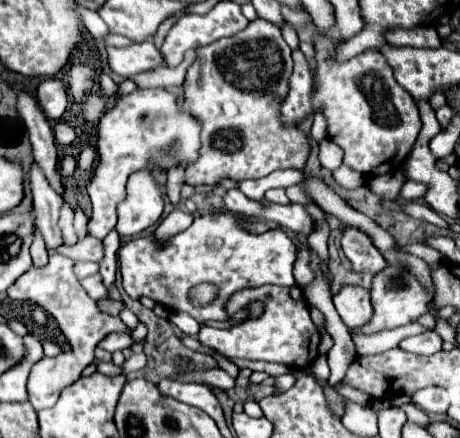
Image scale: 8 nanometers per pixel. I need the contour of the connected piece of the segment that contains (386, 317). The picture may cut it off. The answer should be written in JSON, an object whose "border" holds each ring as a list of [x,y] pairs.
{"border":[[[387,266],[383,268],[375,278],[373,278],[373,288],[371,288],[371,304],[373,304],[373,318],[367,326],[357,328],[353,332],[363,332],[363,334],[373,334],[377,330],[383,328],[395,328],[395,326],[403,326],[409,324],[413,320],[417,320],[421,314],[429,314],[429,292],[425,292],[425,288],[421,288],[421,284],[417,284],[417,280],[413,280],[413,276],[409,276],[407,272],[403,272],[403,268],[393,268]]]}

